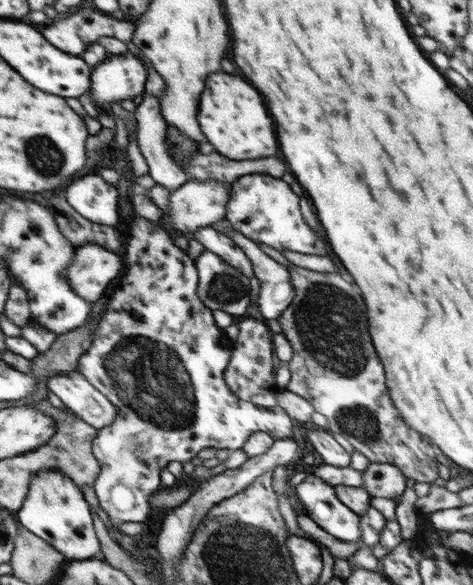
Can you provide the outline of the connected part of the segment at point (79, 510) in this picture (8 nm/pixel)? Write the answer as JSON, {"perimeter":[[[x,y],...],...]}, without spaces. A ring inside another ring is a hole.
{"perimeter":[[[60,469],[42,470],[34,474],[31,490],[23,507],[16,512],[16,517],[21,526],[44,538],[45,542],[68,560],[94,559],[102,552],[102,541],[93,526],[89,502],[71,477]]]}

